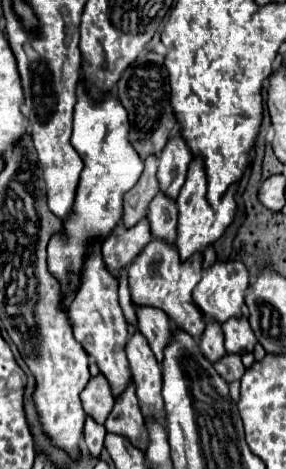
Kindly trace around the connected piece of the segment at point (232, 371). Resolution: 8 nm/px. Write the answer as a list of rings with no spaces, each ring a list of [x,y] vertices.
[[[227,354],[221,362],[215,364],[215,370],[227,384],[231,384],[233,380],[241,380],[241,376],[245,374],[245,366],[241,358],[237,358],[237,354]]]

